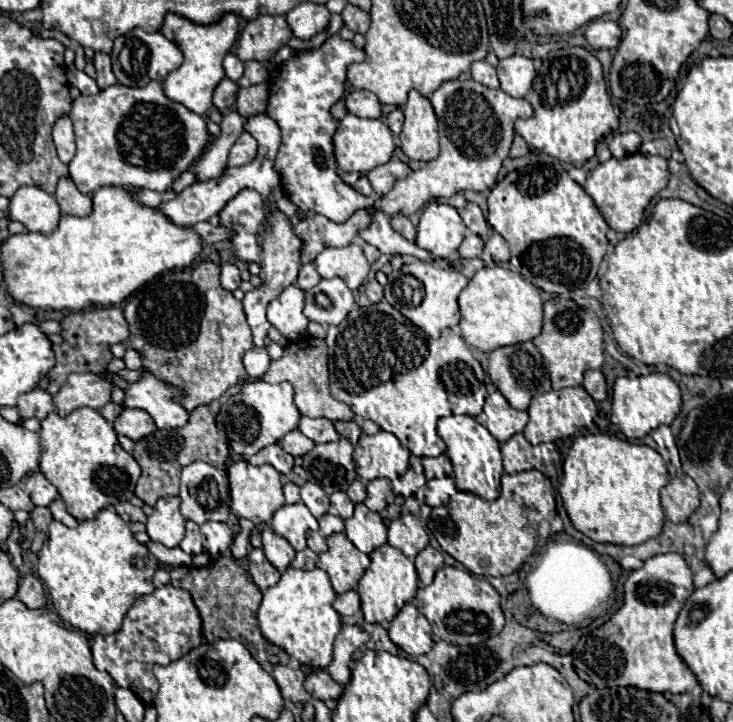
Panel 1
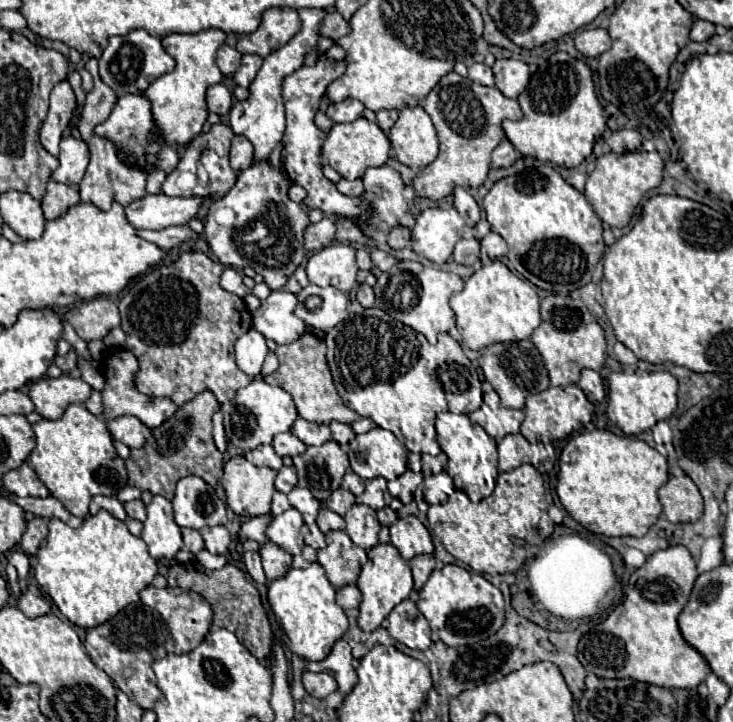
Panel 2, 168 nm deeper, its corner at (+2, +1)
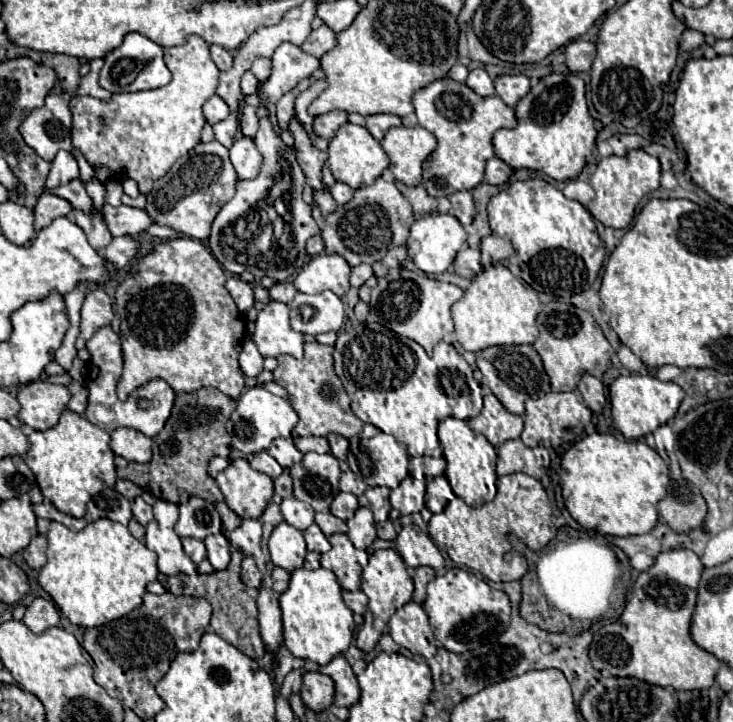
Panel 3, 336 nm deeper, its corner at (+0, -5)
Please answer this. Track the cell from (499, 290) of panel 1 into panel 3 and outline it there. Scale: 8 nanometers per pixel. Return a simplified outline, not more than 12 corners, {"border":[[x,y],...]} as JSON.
{"border":[[501,263],[452,306],[468,352],[538,338],[536,290]]}

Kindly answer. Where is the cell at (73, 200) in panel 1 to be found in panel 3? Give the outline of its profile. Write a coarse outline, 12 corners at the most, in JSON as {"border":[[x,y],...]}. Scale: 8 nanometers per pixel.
{"border":[[42,194],[33,210],[35,230],[74,208],[56,194]]}

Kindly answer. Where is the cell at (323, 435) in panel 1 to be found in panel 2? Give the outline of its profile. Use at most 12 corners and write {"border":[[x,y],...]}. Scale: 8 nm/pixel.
{"border":[[296,418],[292,432],[306,446],[330,440],[330,428]]}

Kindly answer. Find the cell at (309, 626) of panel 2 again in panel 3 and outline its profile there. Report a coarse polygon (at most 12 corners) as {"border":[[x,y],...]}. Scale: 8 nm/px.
{"border":[[296,568],[280,594],[284,644],[324,666],[352,610],[330,570]]}

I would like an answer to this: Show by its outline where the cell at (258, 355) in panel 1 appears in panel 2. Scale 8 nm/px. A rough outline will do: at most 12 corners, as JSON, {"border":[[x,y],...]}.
{"border":[[254,328],[236,342],[236,364],[248,376],[260,374],[266,338]]}

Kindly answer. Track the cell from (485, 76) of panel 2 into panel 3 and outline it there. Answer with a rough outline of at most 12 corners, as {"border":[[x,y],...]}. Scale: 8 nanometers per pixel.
{"border":[[484,68],[470,70],[466,84],[480,96],[494,94],[494,82]]}

